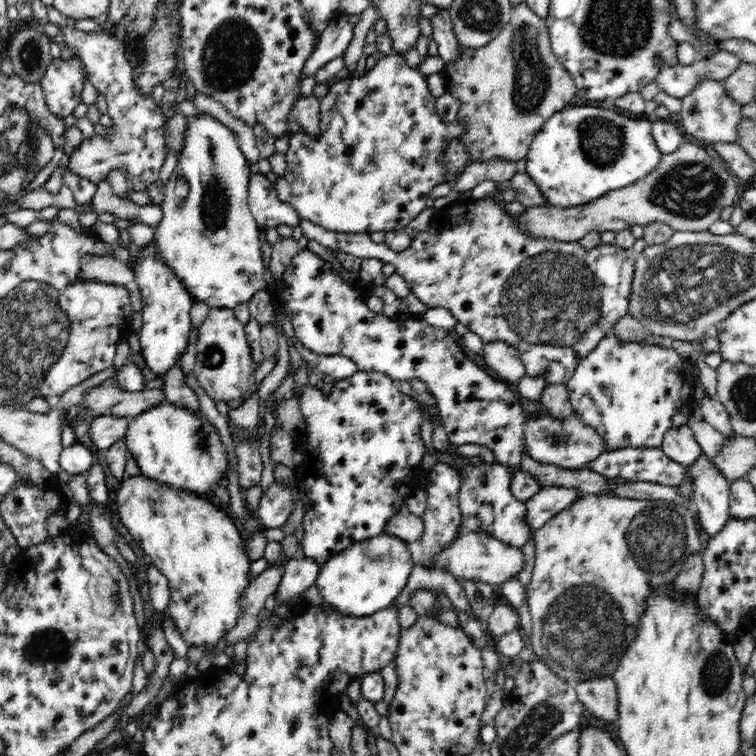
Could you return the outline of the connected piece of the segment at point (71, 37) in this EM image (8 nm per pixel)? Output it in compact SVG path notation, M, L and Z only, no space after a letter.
M62 29L63 42L71 48L76 48L76 55L85 64L87 78L95 86L97 92L104 95L108 105L107 114L112 120L112 126L106 127L106 136L94 134L74 150L64 163L72 174L86 178L98 184L107 180L108 173L120 170L127 180L129 192L146 191L146 188L159 179L160 168L168 154L165 143L165 116L151 95L140 95L134 85L133 66L129 63L125 42L112 35L98 32L82 32L81 30Z

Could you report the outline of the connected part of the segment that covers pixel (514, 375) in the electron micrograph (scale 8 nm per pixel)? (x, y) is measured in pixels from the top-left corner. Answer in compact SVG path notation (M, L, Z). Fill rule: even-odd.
M502 341L484 344L484 362L492 372L498 374L498 380L506 384L518 385L519 381L527 376L525 365L516 348Z

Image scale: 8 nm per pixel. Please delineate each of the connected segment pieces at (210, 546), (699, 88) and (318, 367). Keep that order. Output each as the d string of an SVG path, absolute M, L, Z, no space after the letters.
M142 474L124 478L120 484L116 498L121 522L169 582L171 597L163 620L174 619L176 628L190 647L203 646L206 652L212 650L218 640L238 624L240 596L253 577L248 573L251 560L244 547L244 534L228 513L202 496L173 489Z
M702 79L682 99L680 118L682 126L688 135L692 135L696 143L710 146L714 143L734 144L739 140L740 122L744 120L742 105L736 103L724 89L724 81Z
M297 340L296 342L296 349L298 349L298 352L302 356L302 361L308 363L309 367L316 372L334 377L336 381L350 378L350 376L354 376L356 372L359 372L356 362L346 356L323 356L322 354L315 354L298 343Z

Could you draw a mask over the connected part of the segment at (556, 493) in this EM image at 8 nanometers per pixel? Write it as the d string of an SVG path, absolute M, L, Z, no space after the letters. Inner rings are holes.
M542 487L534 496L525 503L526 518L524 521L530 525L530 529L536 531L542 528L554 514L566 510L570 504L574 504L581 496L575 488L566 487Z

